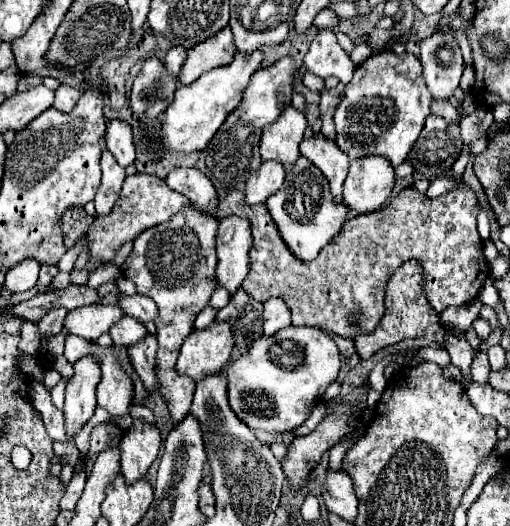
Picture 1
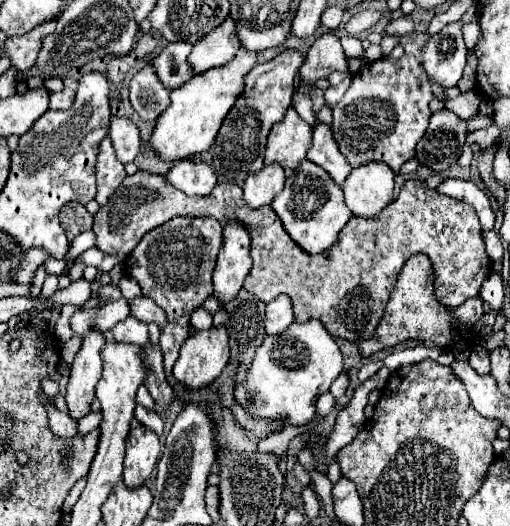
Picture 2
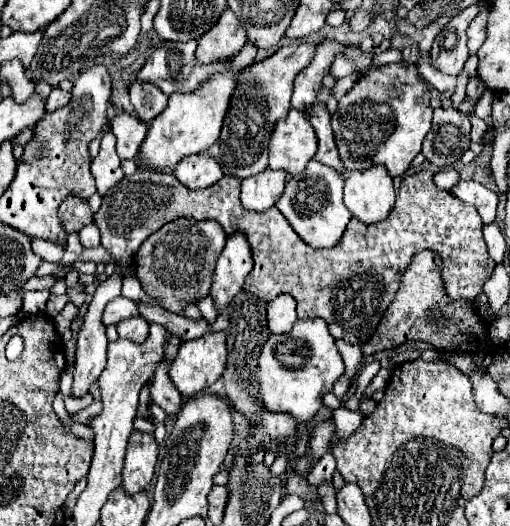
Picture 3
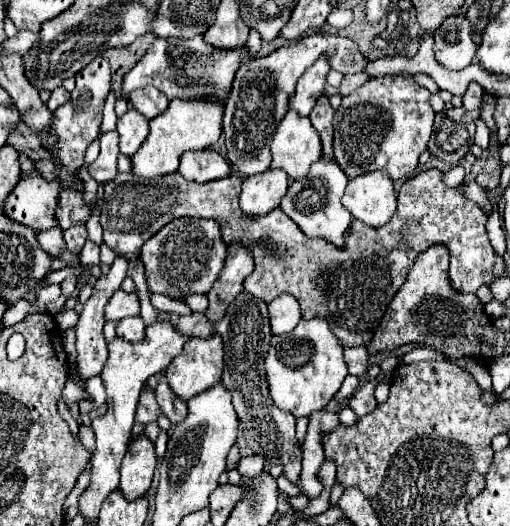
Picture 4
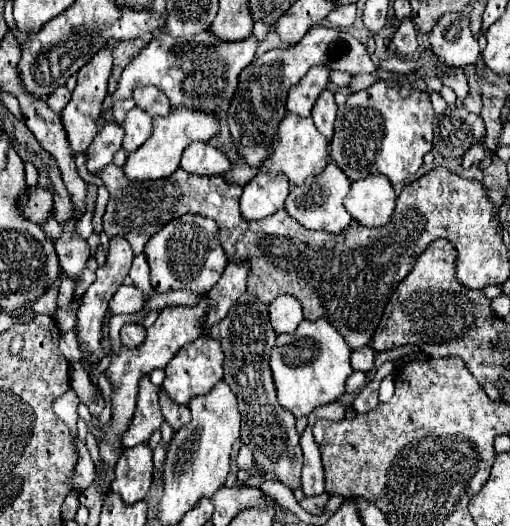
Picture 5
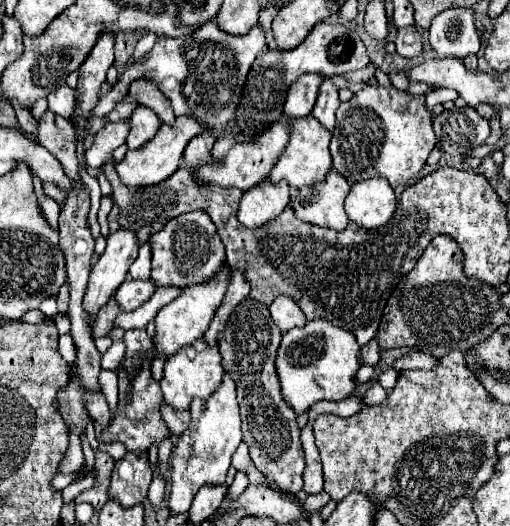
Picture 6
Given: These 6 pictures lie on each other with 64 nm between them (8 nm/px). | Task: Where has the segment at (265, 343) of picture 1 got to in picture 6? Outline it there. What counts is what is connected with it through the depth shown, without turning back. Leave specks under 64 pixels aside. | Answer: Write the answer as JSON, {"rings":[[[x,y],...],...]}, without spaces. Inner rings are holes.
{"rings":[[[312,320],[306,322],[302,328],[292,328],[282,334],[278,358],[276,358],[276,370],[280,374],[280,386],[282,386],[282,396],[288,404],[292,404],[296,414],[306,412],[314,402],[318,400],[344,400],[356,390],[356,372],[362,366],[360,362],[360,350],[362,346],[356,344],[356,336],[352,332],[338,328],[330,324],[328,320]]]}

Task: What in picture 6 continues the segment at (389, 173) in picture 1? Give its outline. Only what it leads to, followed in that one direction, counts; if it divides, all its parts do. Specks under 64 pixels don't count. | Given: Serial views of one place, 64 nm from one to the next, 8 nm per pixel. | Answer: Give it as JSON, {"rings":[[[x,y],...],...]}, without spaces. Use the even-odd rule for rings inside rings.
{"rings":[[[384,178],[356,182],[346,196],[346,214],[350,222],[362,228],[384,226],[396,210],[396,196]]]}

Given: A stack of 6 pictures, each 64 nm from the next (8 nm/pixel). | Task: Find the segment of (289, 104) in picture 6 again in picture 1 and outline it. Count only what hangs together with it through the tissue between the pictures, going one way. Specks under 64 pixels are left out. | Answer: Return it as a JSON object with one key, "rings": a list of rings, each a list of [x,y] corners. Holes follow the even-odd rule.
{"rings":[[[318,30],[310,44],[310,50],[304,56],[304,66],[314,76],[336,76],[344,84],[352,80],[352,74],[356,70],[350,56],[340,48],[332,30]]]}

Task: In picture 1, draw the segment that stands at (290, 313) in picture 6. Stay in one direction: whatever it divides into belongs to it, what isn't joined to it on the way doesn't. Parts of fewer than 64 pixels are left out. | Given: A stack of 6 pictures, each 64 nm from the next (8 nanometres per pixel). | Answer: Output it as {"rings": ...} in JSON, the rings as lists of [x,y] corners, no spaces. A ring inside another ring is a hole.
{"rings":[[[272,298],[264,304],[264,334],[272,336],[280,332],[282,328],[288,328],[290,322],[290,310],[286,308],[286,302],[280,298]]]}

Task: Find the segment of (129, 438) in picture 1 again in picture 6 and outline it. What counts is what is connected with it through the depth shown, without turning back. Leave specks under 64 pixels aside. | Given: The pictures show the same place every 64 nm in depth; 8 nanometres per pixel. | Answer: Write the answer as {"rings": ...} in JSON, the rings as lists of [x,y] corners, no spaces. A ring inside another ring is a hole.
{"rings":[[[128,452],[112,470],[108,498],[118,500],[124,508],[132,508],[144,502],[150,482],[152,470],[148,466],[148,458]]]}

